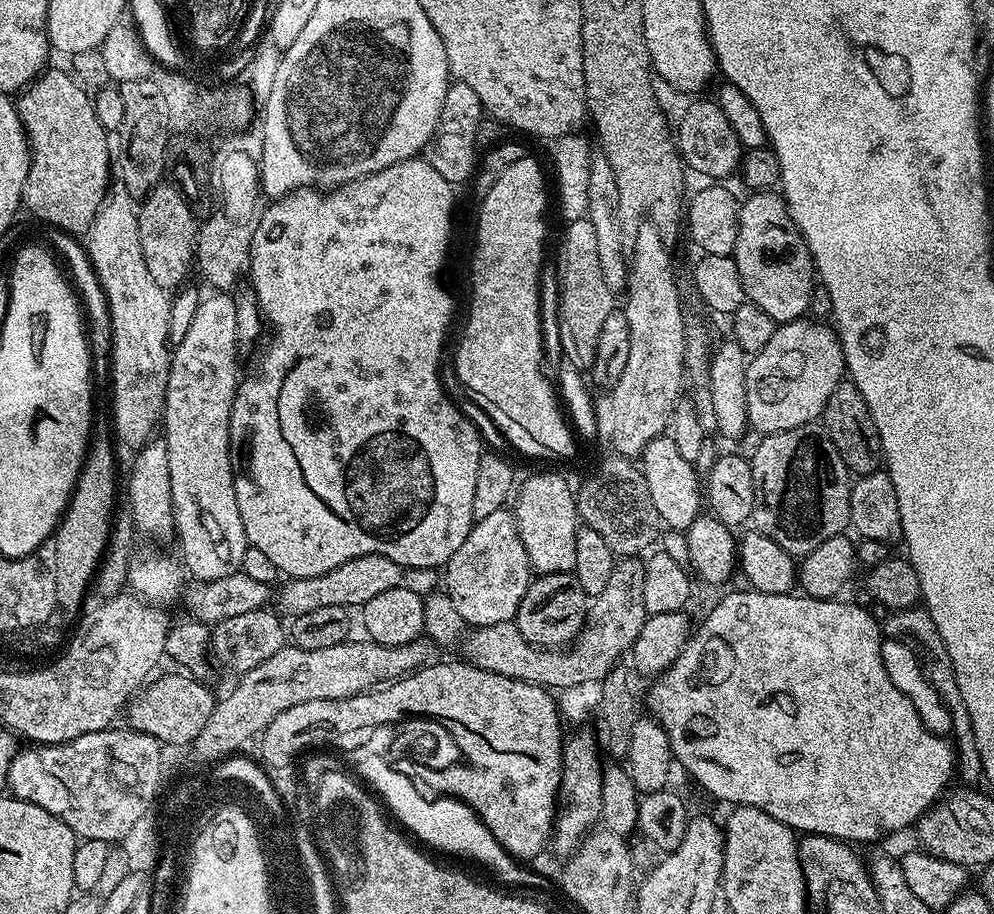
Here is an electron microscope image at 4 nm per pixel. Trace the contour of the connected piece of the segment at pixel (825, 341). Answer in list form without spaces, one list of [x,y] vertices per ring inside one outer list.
[[[801,318],[799,320],[789,320],[781,323],[774,330],[770,342],[766,342],[766,346],[762,346],[762,350],[755,353],[755,355],[747,361],[748,369],[746,370],[746,378],[744,379],[744,385],[746,386],[746,414],[748,415],[748,423],[752,432],[754,430],[760,432],[759,434],[767,434],[770,432],[781,432],[782,430],[794,430],[795,428],[801,428],[807,424],[819,421],[821,417],[823,417],[824,407],[830,398],[830,394],[834,394],[834,390],[842,383],[846,376],[844,351],[840,345],[840,338],[829,325],[827,328],[824,324],[827,323],[821,322],[816,318]]]

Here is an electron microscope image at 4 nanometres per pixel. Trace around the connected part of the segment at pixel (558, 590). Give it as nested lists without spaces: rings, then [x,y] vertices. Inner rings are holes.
[[[546,572],[537,575],[528,585],[526,594],[516,611],[514,623],[528,644],[537,644],[540,648],[561,649],[571,645],[577,634],[584,628],[584,619],[588,616],[589,607],[590,597],[582,590],[575,574],[572,572]]]

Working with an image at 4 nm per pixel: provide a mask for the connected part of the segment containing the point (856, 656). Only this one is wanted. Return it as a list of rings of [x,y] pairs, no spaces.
[[[743,590],[743,591],[744,591],[744,592],[732,592],[732,593],[730,593],[730,594],[729,594],[729,596],[724,596],[724,597],[722,597],[722,598],[721,598],[721,600],[720,600],[720,604],[716,604],[716,605],[714,605],[714,606],[713,606],[713,608],[712,608],[712,609],[710,609],[710,610],[709,610],[709,612],[708,612],[708,617],[706,617],[706,618],[705,618],[705,620],[704,620],[704,621],[702,621],[702,622],[701,622],[701,624],[700,624],[700,621],[699,621],[699,624],[698,624],[698,627],[697,627],[697,628],[696,628],[696,629],[695,629],[695,631],[693,631],[693,634],[692,634],[692,637],[690,637],[690,638],[689,638],[689,640],[688,640],[688,644],[687,644],[687,645],[686,645],[686,647],[685,647],[685,648],[684,648],[684,649],[683,649],[683,650],[682,650],[682,654],[678,654],[678,658],[677,658],[677,659],[676,659],[676,661],[674,661],[674,663],[673,663],[673,664],[672,664],[672,665],[670,665],[670,666],[669,666],[669,667],[668,667],[668,668],[667,668],[667,669],[666,669],[666,670],[665,670],[665,671],[664,671],[664,672],[661,672],[661,673],[660,673],[660,675],[659,675],[659,676],[657,676],[657,677],[655,677],[655,679],[653,679],[653,680],[652,680],[652,681],[651,681],[651,684],[652,684],[652,689],[650,689],[650,690],[649,690],[649,692],[648,692],[648,708],[649,708],[649,709],[648,709],[648,708],[647,708],[647,711],[648,711],[648,712],[649,712],[649,713],[651,713],[651,715],[652,715],[652,716],[653,716],[653,717],[655,717],[655,719],[657,719],[657,720],[659,720],[659,721],[660,721],[660,725],[661,725],[661,726],[662,726],[662,730],[666,730],[666,734],[667,734],[667,735],[668,735],[668,741],[669,741],[669,742],[670,742],[670,746],[671,746],[671,747],[672,747],[672,759],[673,759],[673,761],[675,761],[675,763],[676,763],[676,764],[677,764],[677,765],[679,765],[679,767],[680,767],[680,764],[681,764],[681,766],[682,766],[682,767],[684,767],[684,768],[685,768],[685,770],[686,770],[686,771],[688,771],[688,772],[689,772],[689,774],[690,774],[690,775],[692,775],[692,776],[693,776],[693,778],[694,778],[694,779],[696,779],[696,780],[697,780],[697,782],[698,782],[698,783],[700,783],[700,784],[701,784],[701,786],[702,786],[702,787],[704,787],[704,788],[705,788],[705,790],[706,790],[706,791],[708,791],[708,792],[709,792],[709,794],[710,794],[710,795],[712,795],[712,796],[713,796],[713,798],[714,798],[714,799],[716,799],[716,800],[725,800],[725,802],[726,802],[726,803],[728,803],[728,806],[754,806],[754,807],[755,807],[755,808],[761,808],[761,809],[762,809],[762,810],[763,810],[763,811],[764,811],[764,812],[765,812],[765,813],[766,813],[766,814],[770,814],[770,818],[778,818],[778,822],[782,822],[782,823],[783,823],[783,824],[785,824],[785,826],[787,826],[787,828],[790,828],[790,829],[793,829],[793,830],[795,830],[795,831],[796,831],[796,832],[797,832],[797,833],[800,833],[800,834],[811,834],[811,835],[814,835],[814,836],[834,836],[834,837],[836,837],[836,839],[837,839],[837,840],[842,840],[842,841],[845,841],[845,842],[857,842],[857,841],[856,841],[856,840],[876,840],[876,839],[878,839],[878,838],[879,838],[879,836],[884,836],[884,835],[886,835],[886,834],[887,834],[887,832],[900,832],[900,831],[902,831],[902,830],[903,830],[903,828],[908,828],[908,829],[911,829],[911,828],[912,828],[912,827],[913,827],[913,825],[915,825],[915,823],[916,823],[916,821],[917,821],[917,820],[919,820],[919,819],[920,819],[920,817],[921,817],[921,816],[923,816],[923,815],[924,815],[924,813],[925,813],[925,812],[927,812],[927,811],[928,811],[928,809],[929,809],[929,808],[931,808],[931,807],[932,807],[932,805],[933,805],[933,804],[935,804],[935,803],[936,803],[936,801],[937,801],[937,800],[939,800],[939,799],[941,799],[941,797],[943,797],[943,796],[944,796],[944,795],[945,795],[945,792],[946,792],[946,789],[947,789],[947,788],[948,788],[948,787],[949,787],[949,785],[948,785],[948,786],[947,786],[947,784],[948,784],[948,783],[950,783],[950,782],[951,782],[951,780],[952,780],[952,776],[953,776],[953,780],[954,780],[954,773],[955,773],[955,772],[956,772],[956,750],[955,750],[955,747],[954,747],[954,744],[953,744],[953,741],[952,741],[952,740],[951,740],[951,739],[948,739],[948,740],[943,740],[943,738],[942,738],[942,737],[940,737],[940,736],[935,736],[935,734],[934,734],[934,733],[932,733],[932,732],[931,732],[931,730],[930,730],[930,729],[928,729],[928,728],[927,728],[927,726],[926,726],[926,725],[924,725],[924,720],[923,720],[923,718],[922,718],[922,717],[920,717],[920,712],[919,712],[919,710],[918,710],[918,709],[916,709],[916,704],[915,704],[915,702],[914,702],[914,701],[912,701],[912,700],[911,700],[911,698],[910,698],[910,697],[908,697],[908,696],[907,696],[907,694],[906,694],[906,693],[904,693],[904,692],[903,692],[903,690],[902,690],[902,689],[900,689],[900,688],[899,688],[899,686],[898,686],[898,685],[896,685],[896,684],[895,684],[895,682],[894,682],[894,681],[892,681],[892,676],[891,676],[891,674],[890,674],[890,673],[888,673],[888,668],[887,668],[887,666],[886,666],[886,665],[884,665],[884,652],[883,652],[883,650],[882,650],[882,649],[880,649],[880,640],[881,640],[881,641],[882,641],[882,628],[881,628],[881,625],[880,625],[880,624],[879,624],[879,623],[878,623],[878,620],[875,620],[875,618],[874,618],[874,617],[872,617],[872,616],[871,616],[871,614],[870,614],[870,613],[868,613],[868,612],[867,612],[867,610],[866,610],[866,609],[864,609],[864,608],[859,608],[859,606],[858,606],[858,605],[856,605],[856,604],[843,604],[843,602],[842,602],[842,601],[843,601],[843,599],[840,599],[840,598],[833,598],[833,599],[830,599],[830,600],[819,600],[819,599],[818,599],[818,598],[814,598],[814,597],[813,597],[813,596],[806,596],[806,595],[803,595],[803,594],[762,594],[762,593],[761,593],[761,592],[754,592],[754,591],[751,591],[751,590]]]

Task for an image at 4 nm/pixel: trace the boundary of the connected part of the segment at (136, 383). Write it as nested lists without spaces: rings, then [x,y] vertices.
[[[113,183],[104,193],[104,201],[100,204],[98,214],[86,233],[86,251],[96,277],[100,279],[102,290],[108,299],[108,312],[112,316],[112,420],[116,423],[115,439],[129,444],[132,450],[139,450],[153,439],[155,430],[162,420],[164,395],[168,385],[168,365],[170,363],[170,345],[168,327],[170,326],[169,293],[154,278],[150,278],[150,270],[146,270],[146,258],[142,258],[142,242],[136,238],[138,227],[137,201],[133,200],[126,186]]]

